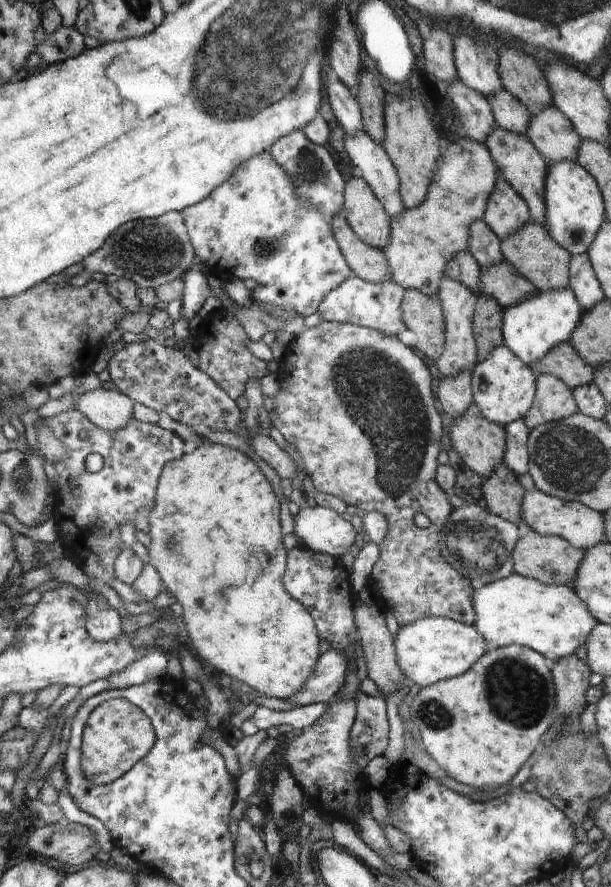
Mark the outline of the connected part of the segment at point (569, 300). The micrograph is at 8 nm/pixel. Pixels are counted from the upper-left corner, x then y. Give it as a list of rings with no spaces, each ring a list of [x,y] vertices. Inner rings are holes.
[[[569,286],[560,288],[560,290],[536,292],[534,296],[528,296],[526,300],[518,302],[516,306],[503,310],[504,346],[507,346],[520,360],[524,361],[524,364],[530,367],[530,364],[544,358],[558,344],[569,342],[583,312],[583,308],[578,304],[578,300]]]

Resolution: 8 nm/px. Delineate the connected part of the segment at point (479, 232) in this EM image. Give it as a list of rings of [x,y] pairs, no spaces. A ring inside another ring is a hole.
[[[483,219],[471,224],[467,250],[481,269],[496,266],[500,260],[504,260],[499,238]]]

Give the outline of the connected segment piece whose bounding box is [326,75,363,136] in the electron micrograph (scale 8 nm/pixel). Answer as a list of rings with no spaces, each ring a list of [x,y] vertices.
[[[332,75],[326,84],[326,90],[330,106],[345,134],[354,136],[363,130],[362,113],[358,101],[346,84],[342,84],[340,80],[334,80]]]

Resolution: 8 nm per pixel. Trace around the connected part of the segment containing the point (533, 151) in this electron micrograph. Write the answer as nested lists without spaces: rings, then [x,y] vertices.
[[[496,123],[492,132],[488,134],[484,142],[492,160],[496,162],[500,174],[515,188],[516,192],[522,196],[530,212],[530,221],[540,224],[542,227],[546,224],[546,208],[544,208],[544,180],[546,180],[547,164],[539,150],[531,143],[527,135],[508,132],[499,127]]]

